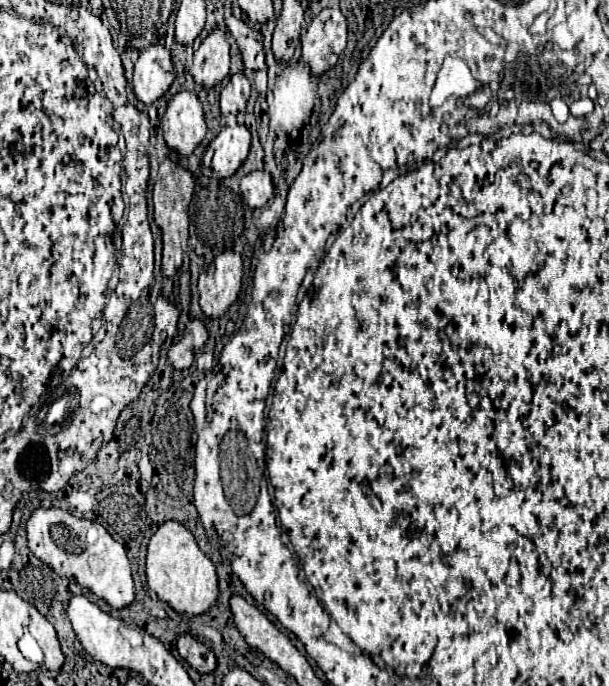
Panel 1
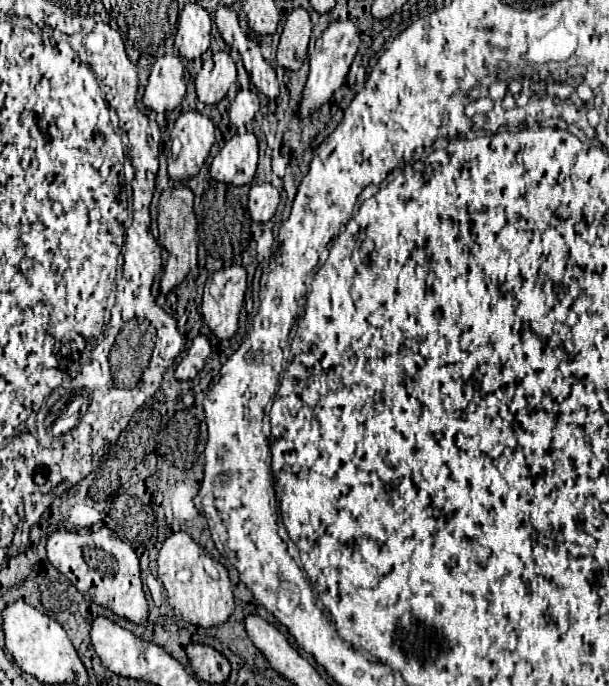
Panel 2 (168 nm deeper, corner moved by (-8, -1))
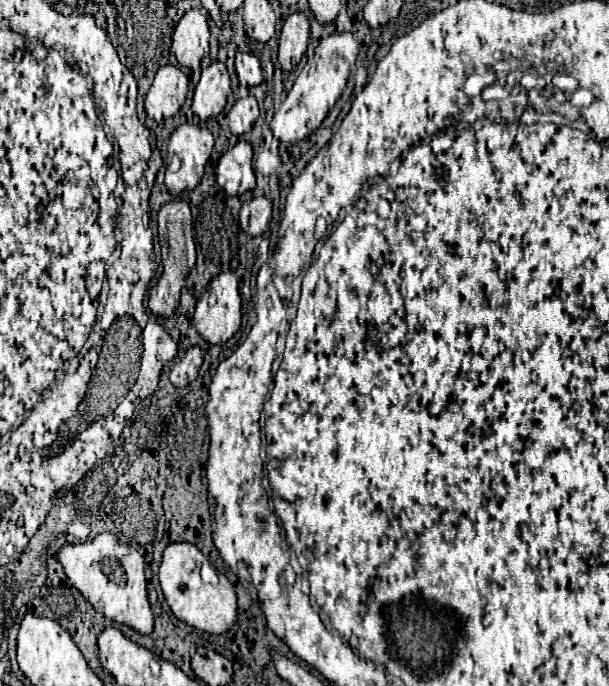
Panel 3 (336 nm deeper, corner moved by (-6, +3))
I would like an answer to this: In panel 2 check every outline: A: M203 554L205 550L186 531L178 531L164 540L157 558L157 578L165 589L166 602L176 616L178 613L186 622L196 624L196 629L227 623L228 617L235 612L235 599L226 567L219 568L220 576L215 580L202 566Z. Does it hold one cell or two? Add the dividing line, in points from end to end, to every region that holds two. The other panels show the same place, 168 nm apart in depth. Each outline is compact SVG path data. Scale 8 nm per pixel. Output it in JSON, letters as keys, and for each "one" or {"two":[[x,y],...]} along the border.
{"A":"one"}

